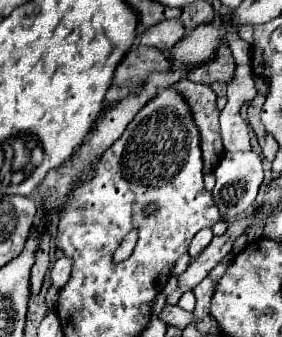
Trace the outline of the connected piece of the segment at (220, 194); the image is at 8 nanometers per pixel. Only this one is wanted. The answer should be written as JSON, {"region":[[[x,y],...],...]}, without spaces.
{"region":[[[254,151],[226,153],[214,175],[216,185],[212,197],[224,221],[242,215],[254,203],[264,179],[262,161]]]}

